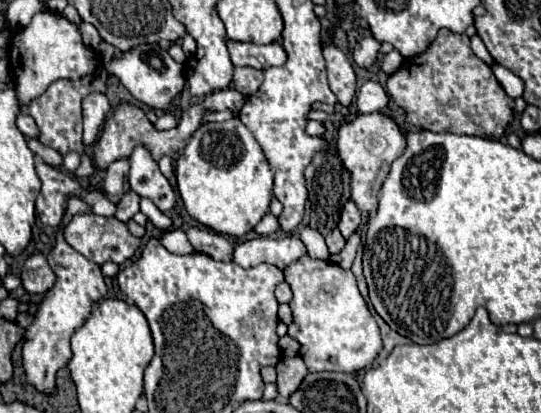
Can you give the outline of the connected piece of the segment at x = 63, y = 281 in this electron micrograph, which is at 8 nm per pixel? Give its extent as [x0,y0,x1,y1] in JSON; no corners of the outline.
[22,195,108,393]

